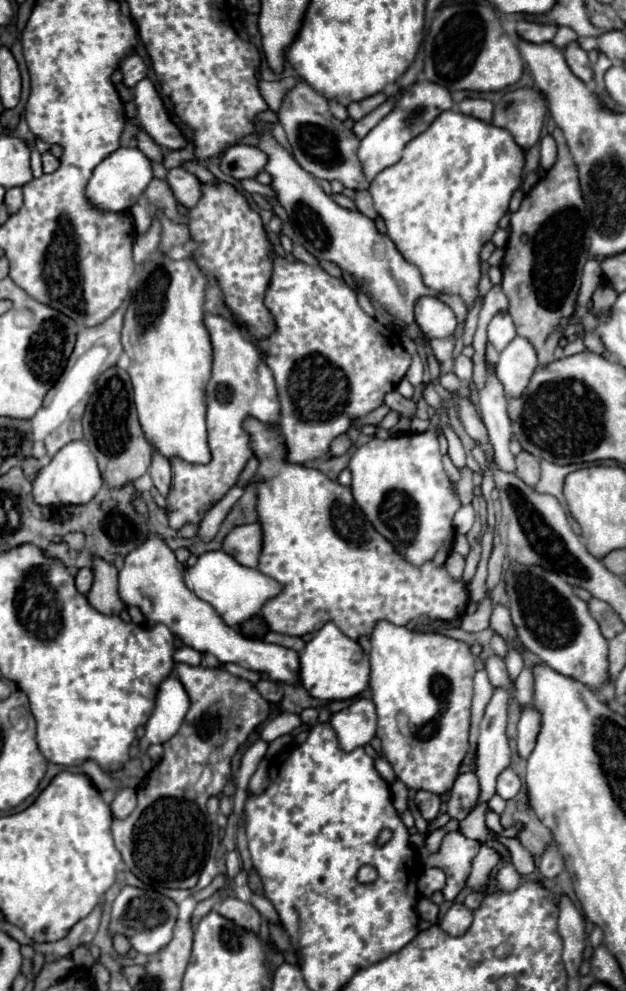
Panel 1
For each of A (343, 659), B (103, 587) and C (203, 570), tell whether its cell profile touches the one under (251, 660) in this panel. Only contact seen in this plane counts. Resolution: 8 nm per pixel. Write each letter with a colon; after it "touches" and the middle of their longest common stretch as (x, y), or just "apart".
A: touches (299, 669)
B: touches (117, 589)
C: touches (205, 601)

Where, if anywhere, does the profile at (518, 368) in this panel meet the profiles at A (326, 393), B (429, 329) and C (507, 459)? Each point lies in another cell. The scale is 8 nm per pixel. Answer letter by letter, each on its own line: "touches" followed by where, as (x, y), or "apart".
A: apart
B: apart
C: touches (500, 382)

